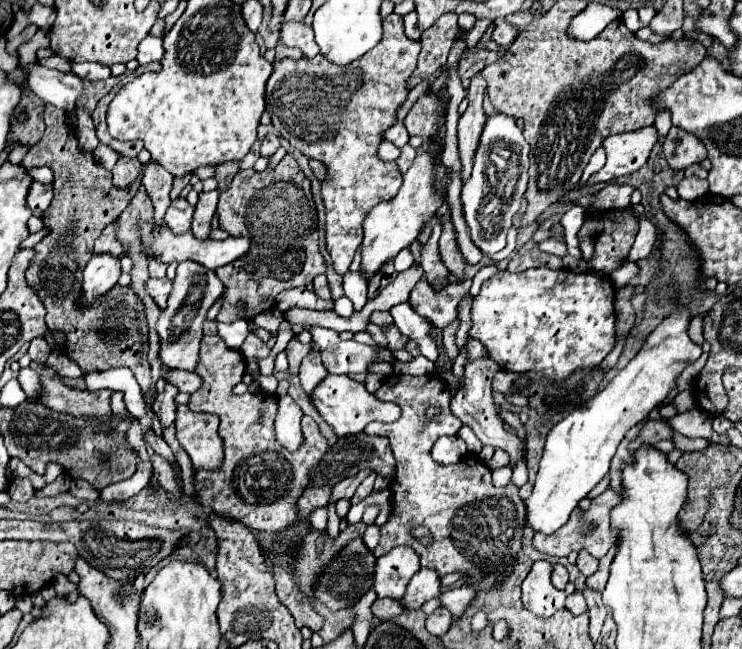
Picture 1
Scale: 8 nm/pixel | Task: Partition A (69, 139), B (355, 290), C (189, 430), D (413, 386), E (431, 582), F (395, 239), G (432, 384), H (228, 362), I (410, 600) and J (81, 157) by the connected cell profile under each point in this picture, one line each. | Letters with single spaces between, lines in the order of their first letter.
A J
B
C
D G
E I
F
H

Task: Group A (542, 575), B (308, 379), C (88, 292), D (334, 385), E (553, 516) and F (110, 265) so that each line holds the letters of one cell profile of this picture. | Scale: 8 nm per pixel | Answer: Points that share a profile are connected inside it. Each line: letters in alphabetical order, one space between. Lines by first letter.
A
B
C F
D
E

